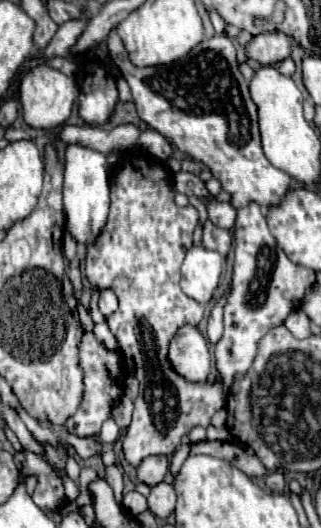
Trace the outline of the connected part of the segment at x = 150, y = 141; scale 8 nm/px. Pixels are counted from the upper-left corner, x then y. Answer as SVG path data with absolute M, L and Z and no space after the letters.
M144 130L138 138L138 146L162 162L170 160L170 156L172 156L172 144L168 142L166 136L162 136L156 130Z

